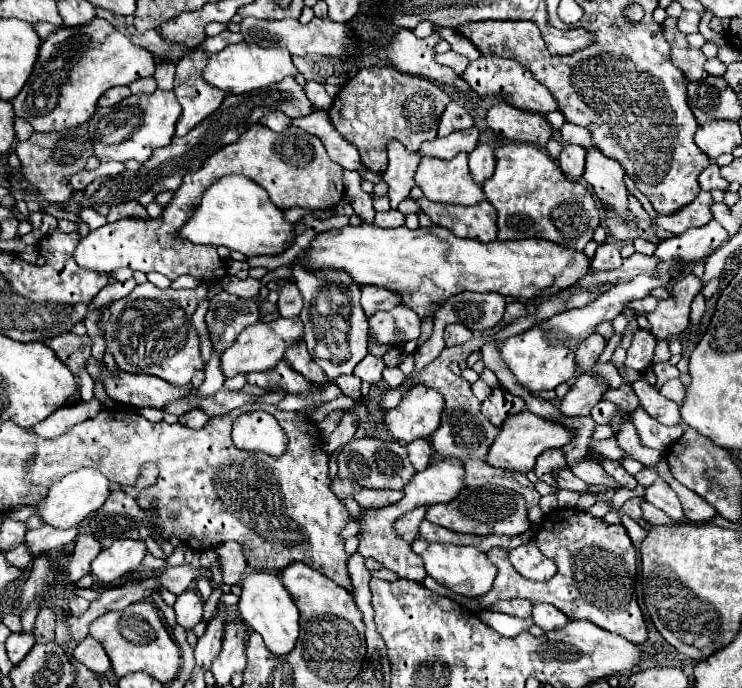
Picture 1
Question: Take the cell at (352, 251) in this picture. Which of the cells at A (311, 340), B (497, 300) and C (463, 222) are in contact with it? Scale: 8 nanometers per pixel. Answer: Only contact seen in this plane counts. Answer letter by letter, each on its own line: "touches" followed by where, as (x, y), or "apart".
A: touches (332, 267)
B: touches (472, 291)
C: touches (463, 237)

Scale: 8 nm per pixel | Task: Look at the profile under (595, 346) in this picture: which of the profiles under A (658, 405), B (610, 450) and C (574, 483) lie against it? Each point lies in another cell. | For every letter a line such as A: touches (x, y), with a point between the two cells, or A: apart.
A: apart
B: apart
C: apart

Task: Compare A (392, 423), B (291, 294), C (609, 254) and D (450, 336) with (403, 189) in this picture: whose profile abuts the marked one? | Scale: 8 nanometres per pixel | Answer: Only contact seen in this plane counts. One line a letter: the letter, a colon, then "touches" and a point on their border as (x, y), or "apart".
A: apart
B: apart
C: apart
D: apart

